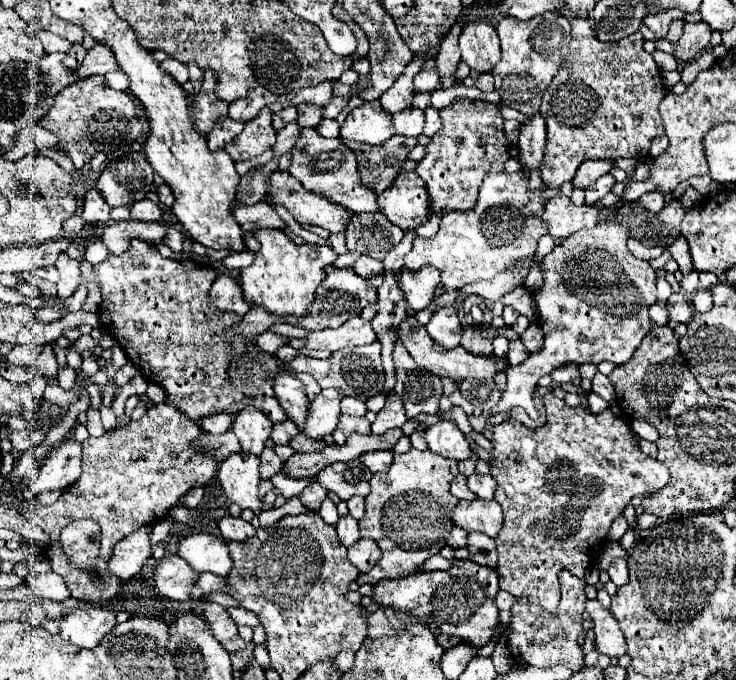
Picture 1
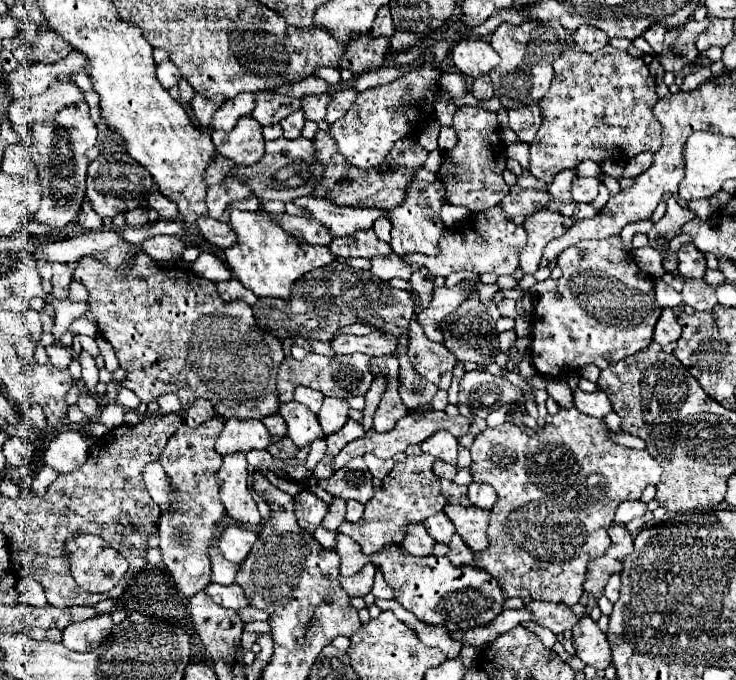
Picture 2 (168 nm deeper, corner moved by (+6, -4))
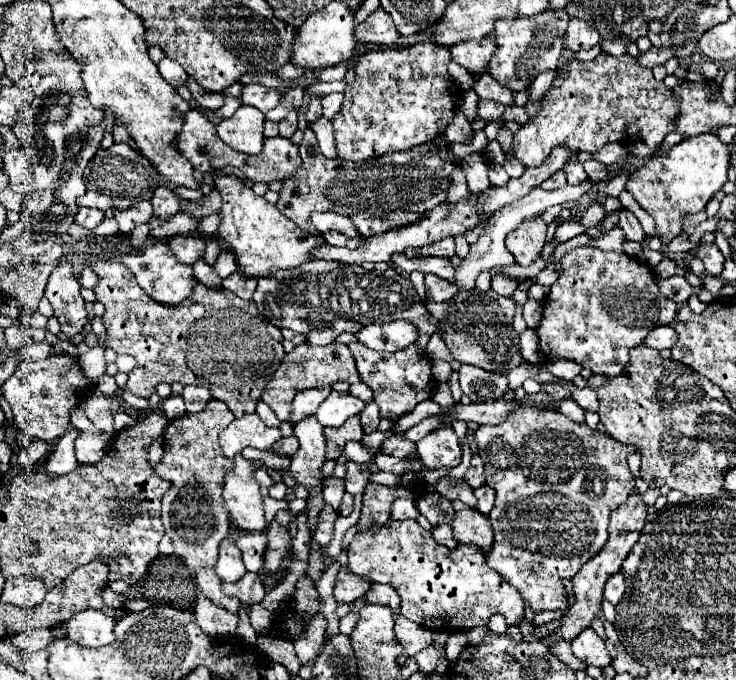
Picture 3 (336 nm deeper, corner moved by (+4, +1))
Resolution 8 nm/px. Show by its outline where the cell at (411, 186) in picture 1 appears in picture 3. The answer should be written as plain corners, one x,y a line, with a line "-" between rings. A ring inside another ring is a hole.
447,237
442,241
435,243
435,251
423,251
423,249
417,249
417,253
415,253
413,257
436,256
451,258
453,255
455,255
455,241
453,237

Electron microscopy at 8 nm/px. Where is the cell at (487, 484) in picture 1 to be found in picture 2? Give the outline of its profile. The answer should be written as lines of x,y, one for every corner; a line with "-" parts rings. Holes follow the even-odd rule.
477,482
469,484
469,494
467,496
469,496
473,506
485,508
485,510
491,510
493,504
497,502
495,490
491,486
487,486
487,484
477,484

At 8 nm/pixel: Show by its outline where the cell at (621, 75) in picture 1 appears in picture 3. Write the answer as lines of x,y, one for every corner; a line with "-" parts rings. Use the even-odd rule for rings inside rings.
601,53
593,61
565,61
557,71
559,85
551,87
543,101
543,111
525,123
513,137
515,157
525,167
539,167
555,147
565,147
571,153
595,153
611,141
643,141
651,151
657,151
667,133
675,131
675,99
663,81
653,77
653,71
641,67
637,57

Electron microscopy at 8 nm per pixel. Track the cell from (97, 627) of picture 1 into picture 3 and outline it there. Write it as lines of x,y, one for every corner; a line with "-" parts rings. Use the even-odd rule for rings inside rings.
87,609
73,615
67,623
67,637
81,647
101,647
115,641
115,619
105,615
103,611

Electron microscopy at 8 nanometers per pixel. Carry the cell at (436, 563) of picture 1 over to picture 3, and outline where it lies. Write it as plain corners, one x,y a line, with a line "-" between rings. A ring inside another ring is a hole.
399,499
393,503
391,507
391,517
395,521
405,521
405,519
417,519
419,511
415,507
415,503
411,503
409,499

